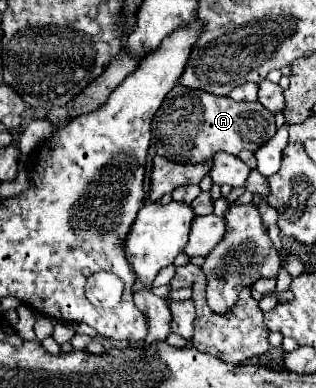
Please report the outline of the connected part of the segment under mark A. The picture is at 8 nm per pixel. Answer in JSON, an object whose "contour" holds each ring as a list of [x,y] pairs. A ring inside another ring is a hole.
{"contour":[[[175,85],[171,93],[165,97],[163,105],[155,113],[153,133],[157,137],[157,155],[173,161],[173,163],[205,163],[211,159],[215,151],[225,151],[239,155],[241,151],[255,151],[263,143],[267,143],[277,131],[275,117],[267,111],[259,101],[253,103],[237,103],[231,97],[219,97],[201,89],[187,89],[183,85]]]}

